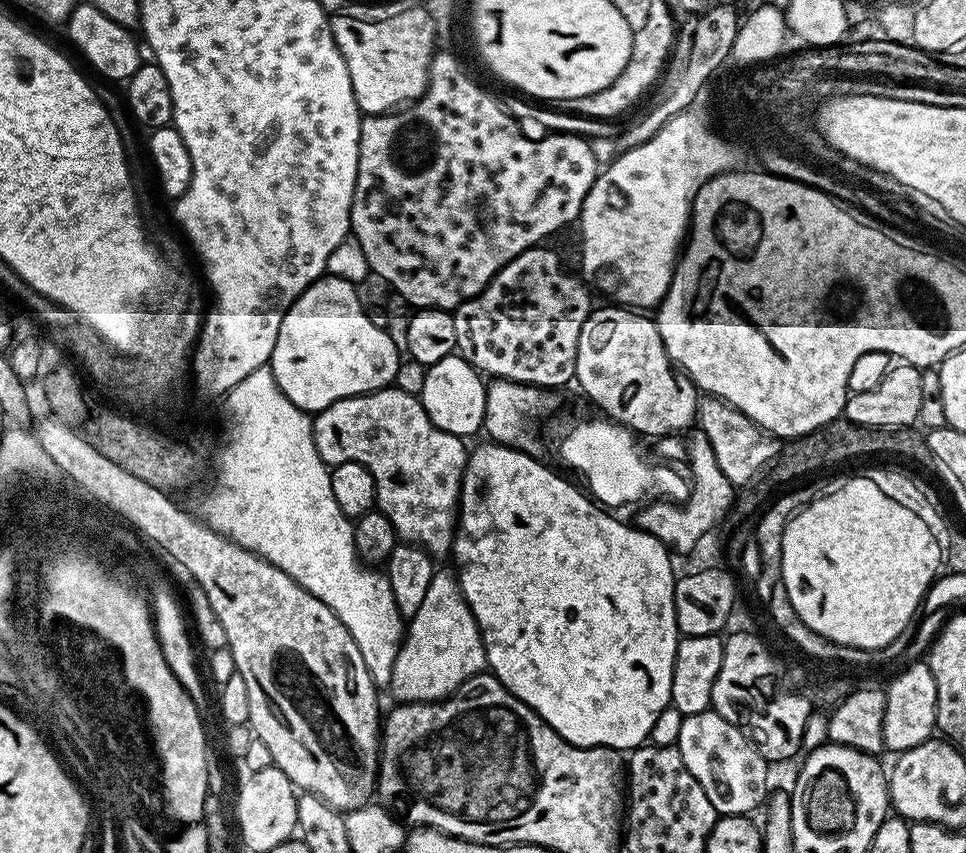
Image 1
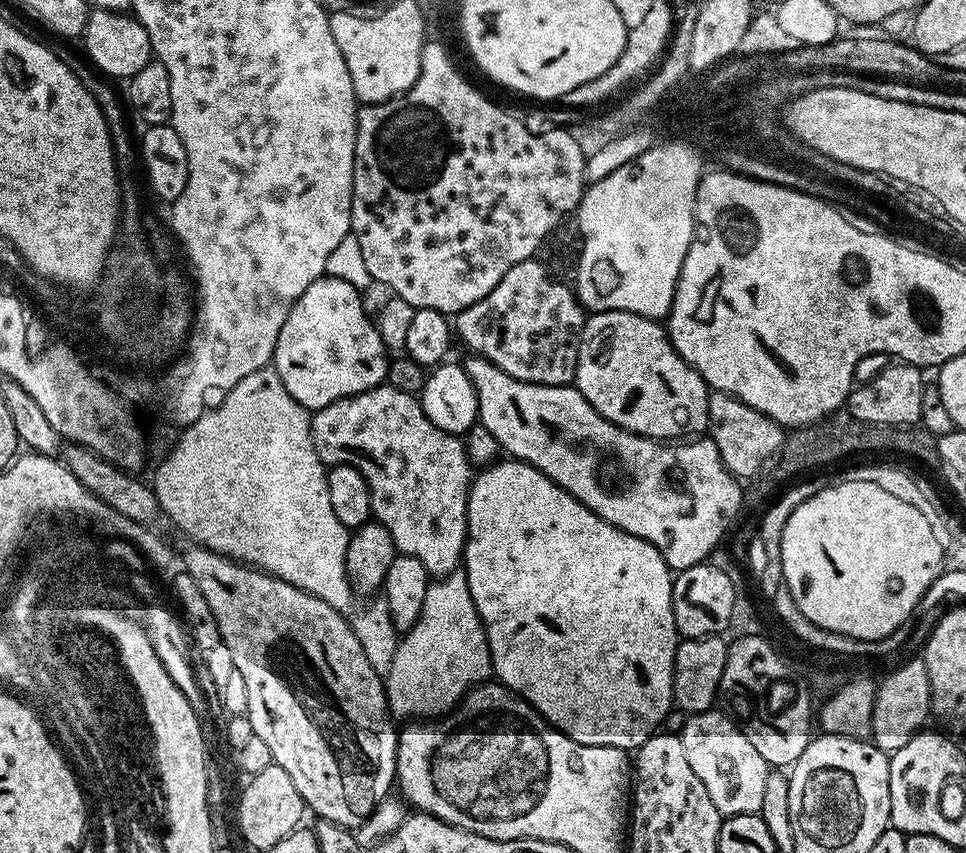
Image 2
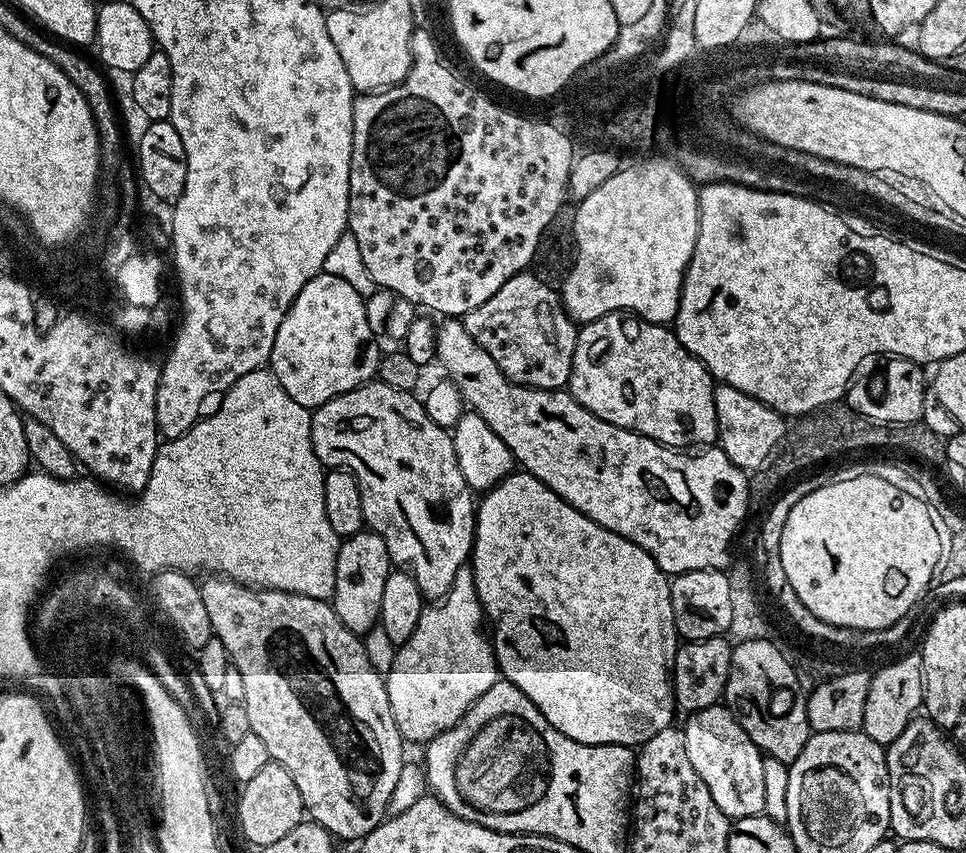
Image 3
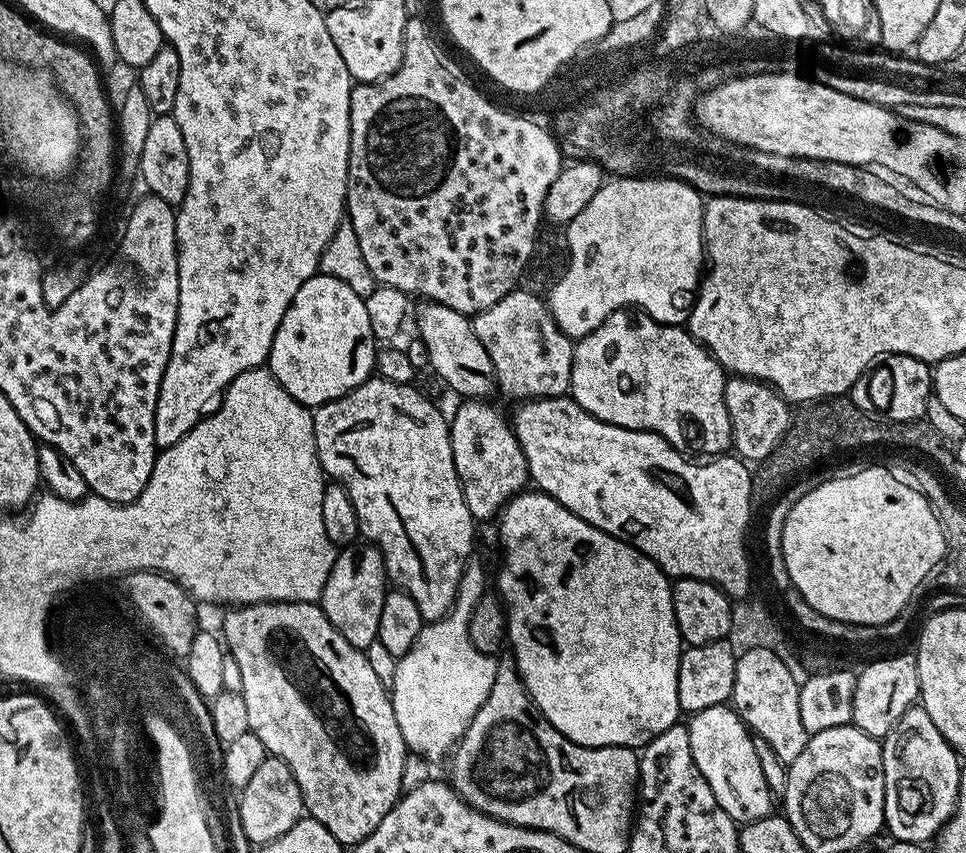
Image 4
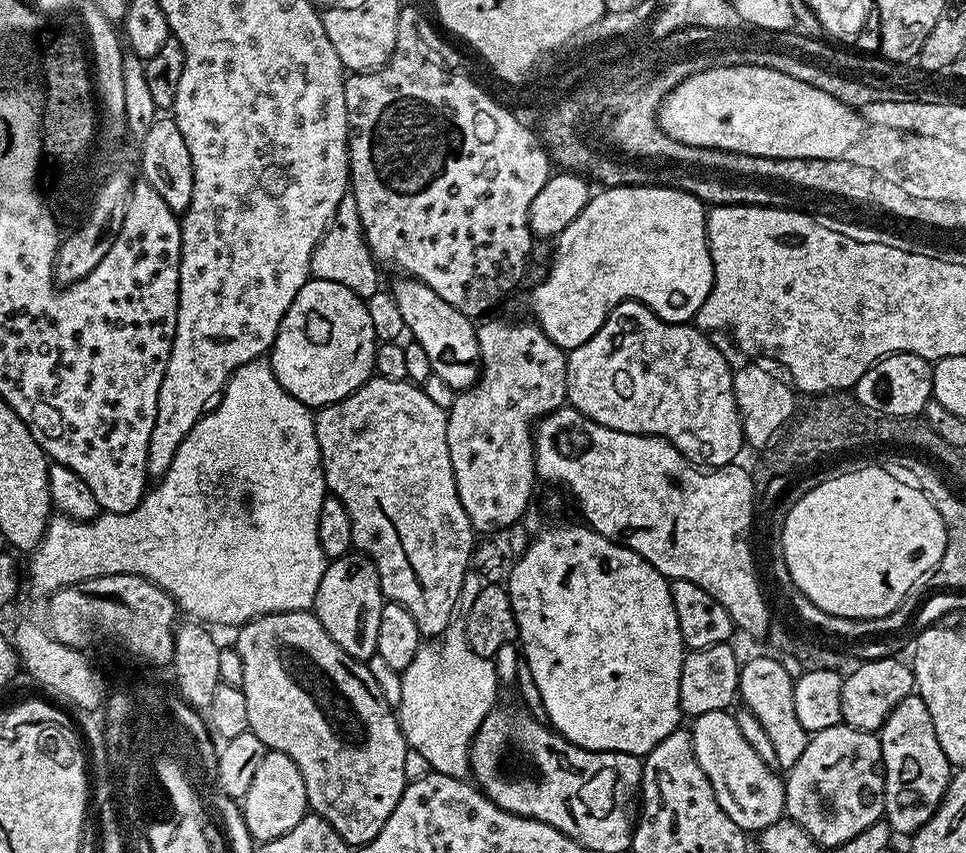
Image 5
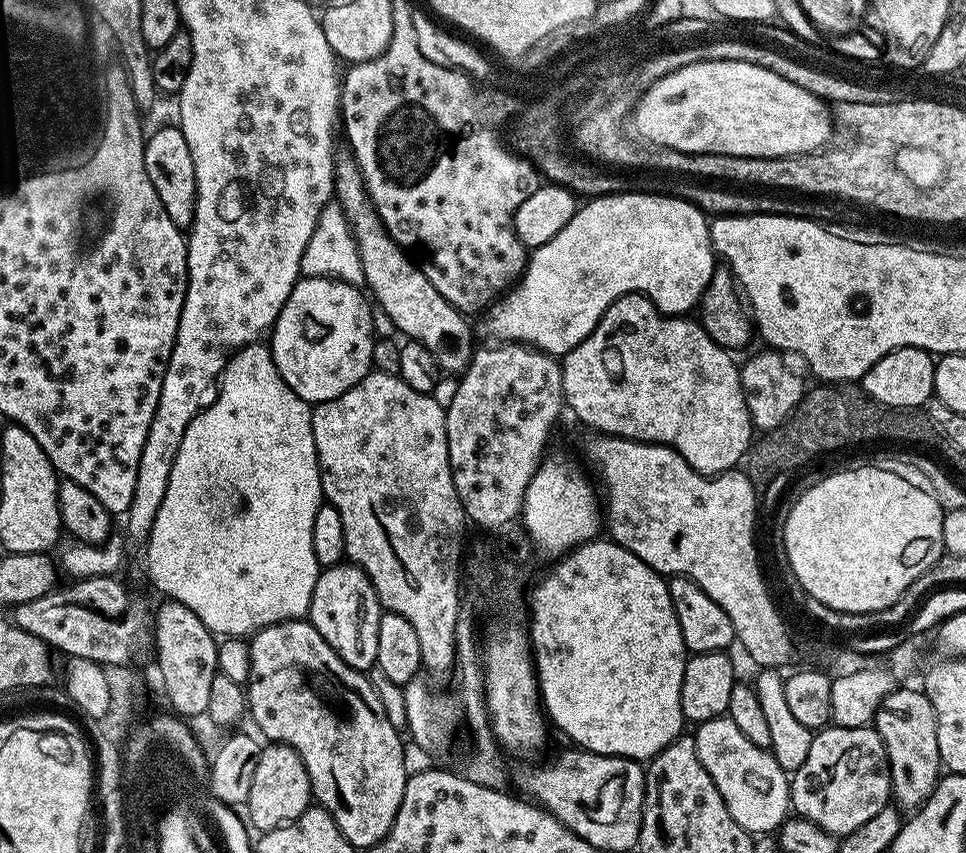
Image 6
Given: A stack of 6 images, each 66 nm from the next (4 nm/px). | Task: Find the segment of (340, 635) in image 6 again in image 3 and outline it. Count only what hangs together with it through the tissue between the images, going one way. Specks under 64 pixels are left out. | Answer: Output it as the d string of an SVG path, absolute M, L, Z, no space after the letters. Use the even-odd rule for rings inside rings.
M362 530L341 539L330 603L346 630L367 634L377 627L382 594L386 591L386 578L393 570L390 550L386 550L386 542L382 542L377 532Z

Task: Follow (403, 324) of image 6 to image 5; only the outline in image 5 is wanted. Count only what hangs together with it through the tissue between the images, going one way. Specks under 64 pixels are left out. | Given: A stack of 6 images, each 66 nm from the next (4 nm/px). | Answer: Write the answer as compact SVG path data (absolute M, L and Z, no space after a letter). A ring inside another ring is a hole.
M400 278L392 288L392 300L400 320L412 331L411 339L426 350L432 374L438 375L455 390L463 390L480 378L480 351L476 337L477 325L460 313L450 302L442 302L430 286L421 280Z

